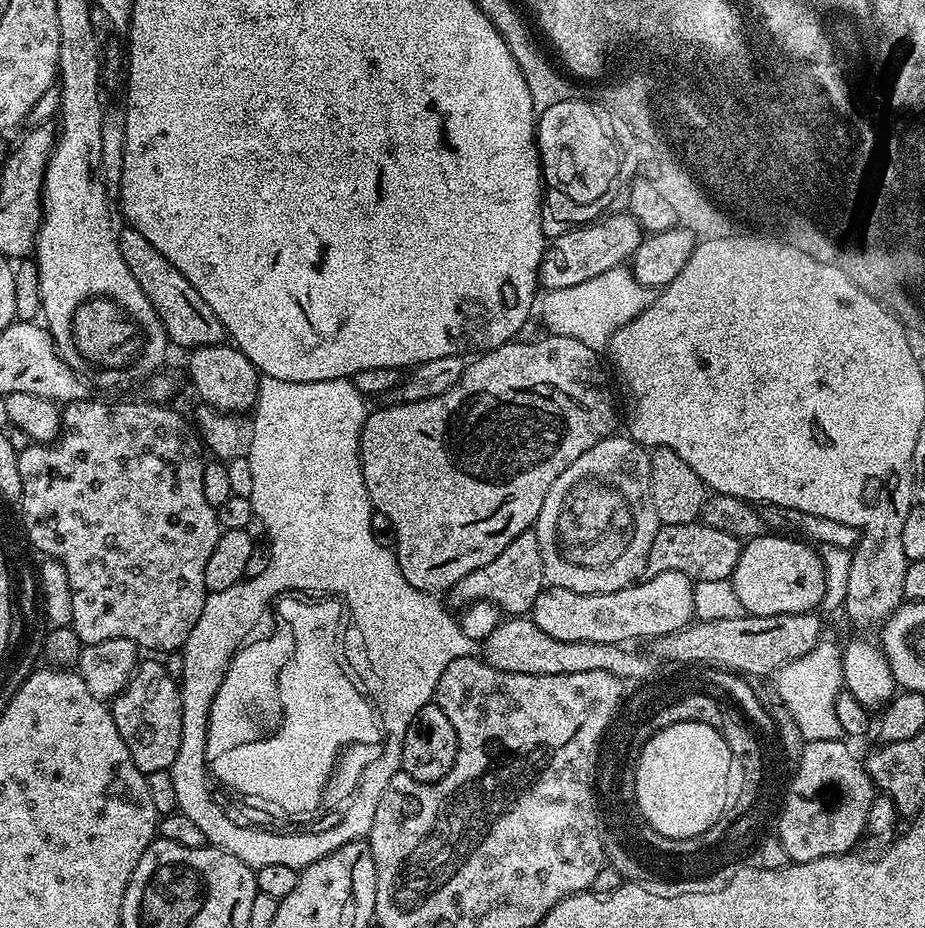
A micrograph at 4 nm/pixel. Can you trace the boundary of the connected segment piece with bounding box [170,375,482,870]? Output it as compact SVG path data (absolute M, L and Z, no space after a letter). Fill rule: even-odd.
M261 375L256 407L250 416L252 441L249 444L247 457L250 462L250 474L254 477L254 490L250 497L252 515L258 524L268 531L267 539L272 547L270 564L253 580L243 579L239 584L230 586L230 590L209 594L202 606L202 614L198 622L194 622L194 630L190 630L188 641L184 643L182 649L185 658L185 674L179 682L182 698L182 742L178 758L174 758L170 769L174 793L177 794L176 807L202 829L202 834L206 834L211 847L234 854L234 858L246 862L253 870L262 866L290 866L303 870L309 864L321 860L326 854L346 846L351 840L365 839L372 829L374 810L378 810L382 790L386 790L389 782L397 779L401 771L402 746L414 714L418 714L422 706L433 703L438 678L442 678L442 673L445 672L446 666L450 666L450 662L467 656L479 657L482 652L481 645L474 638L466 638L466 634L462 634L459 619L455 615L451 616L436 601L439 599L433 593L418 590L410 586L410 582L406 582L406 574L402 574L398 566L395 551L374 542L374 534L370 530L370 518L374 509L368 498L360 465L360 435L366 415L364 404L366 397L353 386L351 379L282 382L282 378ZM266 600L274 600L284 610L284 626L274 626L274 630L270 630L268 626L258 626L262 630L254 630L252 626L258 620ZM202 748L210 748L210 760L216 774L220 774L226 782L242 788L244 792L250 792L242 802L236 804L234 812L228 818L212 806L212 800L206 800L206 792L200 782ZM242 766L248 766L248 770L242 772ZM272 802L274 802L274 836L272 836ZM278 804L290 810L290 840L282 838L278 840ZM316 814L322 814L332 824L336 834L326 836L318 834L318 838L314 838Z

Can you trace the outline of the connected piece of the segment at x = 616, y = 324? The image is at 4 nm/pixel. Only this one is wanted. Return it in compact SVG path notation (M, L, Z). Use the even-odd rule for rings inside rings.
M621 266L598 274L598 278L586 278L586 282L578 282L578 286L548 292L545 297L544 305L543 300L539 305L538 316L540 312L548 327L545 329L551 335L578 338L578 342L586 342L586 346L600 350L626 322L638 318L651 306L654 292L634 278L631 267Z

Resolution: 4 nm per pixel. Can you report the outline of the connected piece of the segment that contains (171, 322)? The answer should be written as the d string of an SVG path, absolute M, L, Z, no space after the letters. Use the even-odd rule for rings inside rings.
M127 226L119 229L118 239L122 258L126 258L126 266L130 266L130 274L134 274L138 286L142 286L142 294L150 298L150 306L154 306L169 341L175 347L177 344L183 350L191 350L225 343L224 323L218 318L218 314L210 310L206 298L202 298L202 294L198 294L198 290L190 286L190 282L157 248L150 246L150 242L146 242L146 238L142 238L138 230Z

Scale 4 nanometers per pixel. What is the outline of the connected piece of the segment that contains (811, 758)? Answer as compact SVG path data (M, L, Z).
M843 739L830 741L809 740L803 746L804 753L799 753L798 763L795 770L799 776L796 779L795 788L788 800L787 812L784 816L784 823L780 835L782 846L786 850L789 861L801 864L827 856L842 856L853 851L857 843L861 843L865 834L867 814L874 797L874 785L868 776L868 769L865 761L860 760L843 744Z

